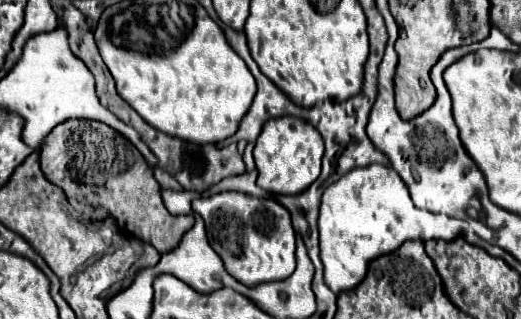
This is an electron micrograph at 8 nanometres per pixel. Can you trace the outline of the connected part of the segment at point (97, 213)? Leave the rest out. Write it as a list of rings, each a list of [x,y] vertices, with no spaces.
[[[67,120],[67,122],[59,124],[57,128],[53,128],[53,132],[43,140],[39,164],[41,164],[45,178],[51,184],[63,188],[69,204],[73,208],[77,208],[85,216],[85,220],[95,222],[95,220],[113,216],[121,230],[125,230],[127,234],[135,236],[141,242],[149,242],[159,254],[173,250],[179,244],[181,236],[195,222],[193,216],[171,216],[167,212],[167,208],[163,206],[163,200],[161,200],[161,188],[159,188],[157,180],[153,178],[151,166],[145,162],[145,158],[139,154],[139,150],[129,140],[125,140],[119,132],[115,132],[113,128],[109,128],[101,122]]]

